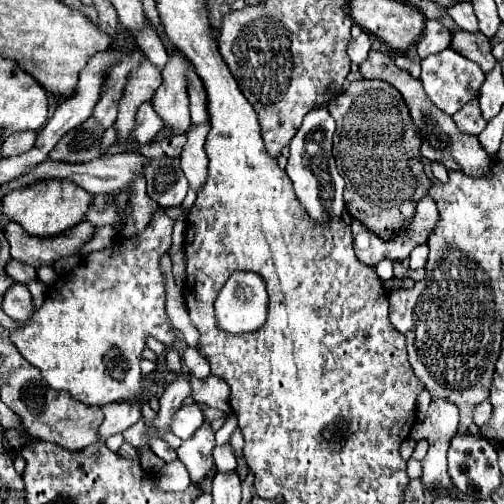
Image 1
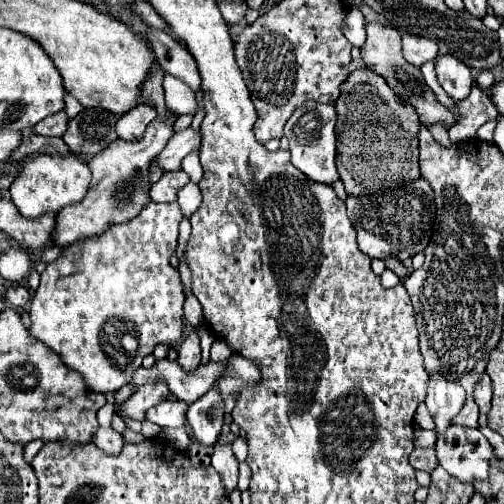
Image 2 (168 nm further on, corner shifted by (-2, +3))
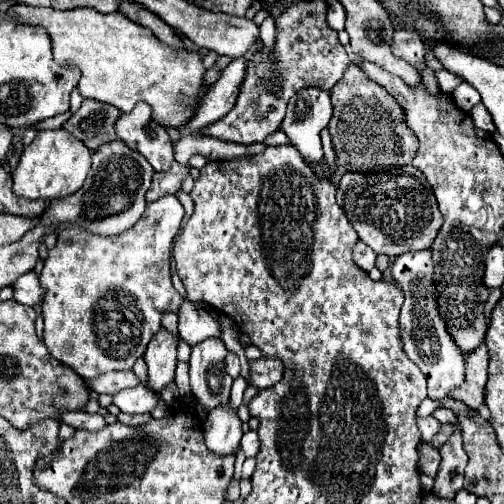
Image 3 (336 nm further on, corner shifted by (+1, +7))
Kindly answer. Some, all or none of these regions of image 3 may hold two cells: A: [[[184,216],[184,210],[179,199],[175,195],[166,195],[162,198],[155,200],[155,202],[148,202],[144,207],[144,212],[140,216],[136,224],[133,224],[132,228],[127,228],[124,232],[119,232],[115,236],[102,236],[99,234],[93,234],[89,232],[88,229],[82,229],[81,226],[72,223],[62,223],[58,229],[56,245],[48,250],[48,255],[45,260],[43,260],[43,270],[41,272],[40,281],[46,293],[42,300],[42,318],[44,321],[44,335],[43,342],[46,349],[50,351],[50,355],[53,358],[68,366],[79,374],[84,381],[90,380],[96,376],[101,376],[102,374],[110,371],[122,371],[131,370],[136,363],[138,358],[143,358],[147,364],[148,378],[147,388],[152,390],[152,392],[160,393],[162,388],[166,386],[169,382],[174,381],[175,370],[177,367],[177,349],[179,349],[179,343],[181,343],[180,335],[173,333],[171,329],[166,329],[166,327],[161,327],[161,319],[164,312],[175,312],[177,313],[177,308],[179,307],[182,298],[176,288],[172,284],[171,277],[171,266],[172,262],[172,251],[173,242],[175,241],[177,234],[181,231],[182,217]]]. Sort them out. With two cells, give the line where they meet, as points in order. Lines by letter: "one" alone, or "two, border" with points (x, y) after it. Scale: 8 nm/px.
A: two, border (161, 327), (151, 336), (143, 352), (143, 357)

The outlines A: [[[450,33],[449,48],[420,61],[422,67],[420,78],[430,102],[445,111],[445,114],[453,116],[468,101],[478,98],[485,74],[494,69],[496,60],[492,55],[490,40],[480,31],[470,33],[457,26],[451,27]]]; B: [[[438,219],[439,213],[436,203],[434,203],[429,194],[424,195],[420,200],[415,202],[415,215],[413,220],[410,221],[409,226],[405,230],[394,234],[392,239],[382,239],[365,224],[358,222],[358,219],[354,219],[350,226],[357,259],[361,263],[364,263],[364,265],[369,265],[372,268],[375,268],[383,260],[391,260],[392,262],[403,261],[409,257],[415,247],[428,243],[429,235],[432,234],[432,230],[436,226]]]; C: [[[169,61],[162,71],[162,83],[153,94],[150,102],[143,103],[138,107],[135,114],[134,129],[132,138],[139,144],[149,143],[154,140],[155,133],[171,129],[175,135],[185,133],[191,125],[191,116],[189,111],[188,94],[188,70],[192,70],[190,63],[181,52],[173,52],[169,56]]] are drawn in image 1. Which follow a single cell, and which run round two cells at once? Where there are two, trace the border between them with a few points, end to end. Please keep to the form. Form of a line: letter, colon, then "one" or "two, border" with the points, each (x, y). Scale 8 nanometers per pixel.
A: two, border (449, 48), (472, 60), (485, 73)
B: one
C: two, border (150, 102), (152, 109), (162, 121), (162, 129)

